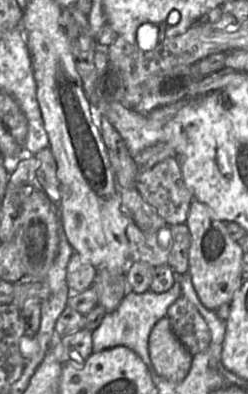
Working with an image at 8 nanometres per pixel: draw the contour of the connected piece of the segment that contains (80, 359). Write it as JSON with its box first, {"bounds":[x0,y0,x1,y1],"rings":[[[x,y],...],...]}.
{"bounds":[52,328,93,364],"rings":[[[82,328],[62,337],[57,337],[52,343],[52,349],[58,361],[62,364],[84,364],[93,353],[92,332]]]}

